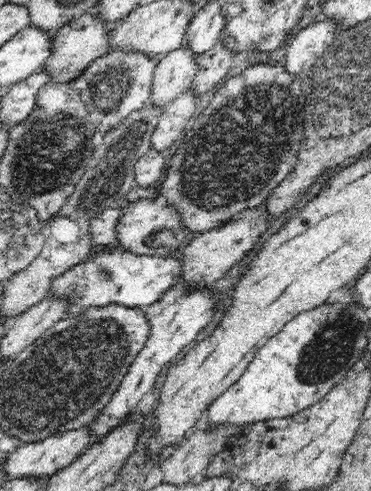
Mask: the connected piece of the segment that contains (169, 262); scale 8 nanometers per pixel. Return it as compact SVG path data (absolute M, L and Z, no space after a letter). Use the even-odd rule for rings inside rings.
M117 250L96 255L60 274L58 278L54 278L48 295L64 295L66 299L70 299L70 315L81 313L87 306L104 306L110 303L148 308L182 279L182 260L178 257L159 257Z

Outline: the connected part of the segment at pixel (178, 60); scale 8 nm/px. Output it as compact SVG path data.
M188 44L164 54L156 65L149 102L168 104L190 89L200 70L197 55Z

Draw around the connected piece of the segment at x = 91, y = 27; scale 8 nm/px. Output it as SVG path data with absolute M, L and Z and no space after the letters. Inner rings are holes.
M86 12L79 17L73 18L66 26L56 30L56 36L52 40L52 56L46 60L45 68L52 75L52 82L72 83L74 77L88 68L88 65L97 58L108 54L110 50L110 32L113 30L115 21L106 21L98 12Z

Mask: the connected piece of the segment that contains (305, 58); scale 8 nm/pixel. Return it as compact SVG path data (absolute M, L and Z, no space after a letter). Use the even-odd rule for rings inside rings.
M332 18L310 24L299 30L291 44L285 49L284 66L289 73L297 75L308 70L316 60L326 52L326 48L334 42L340 26Z

